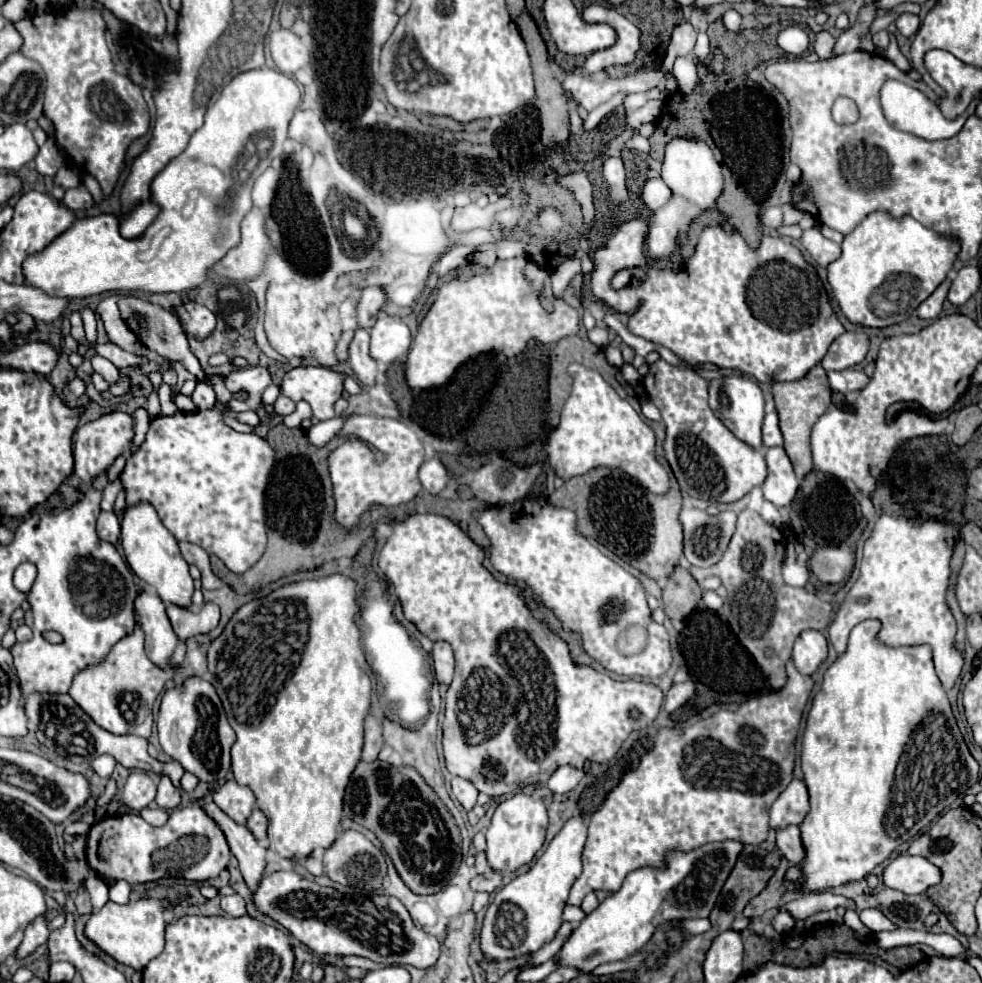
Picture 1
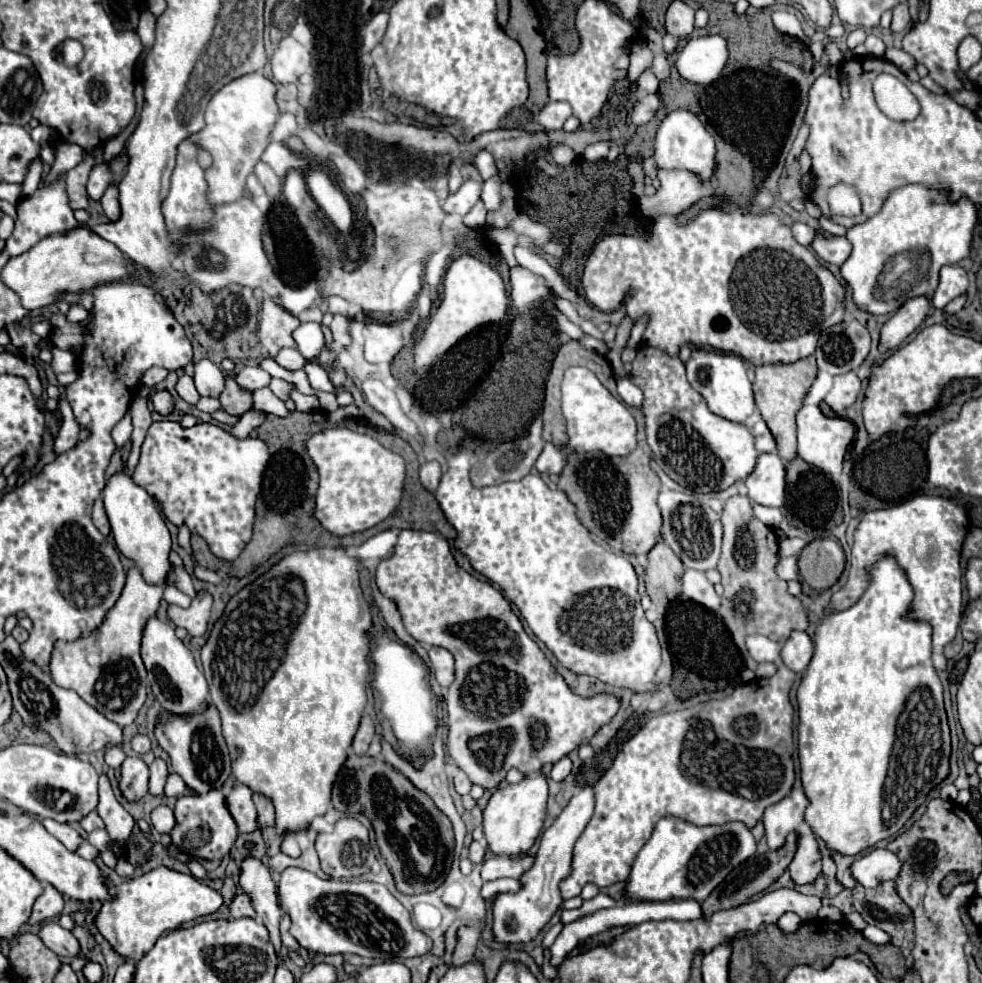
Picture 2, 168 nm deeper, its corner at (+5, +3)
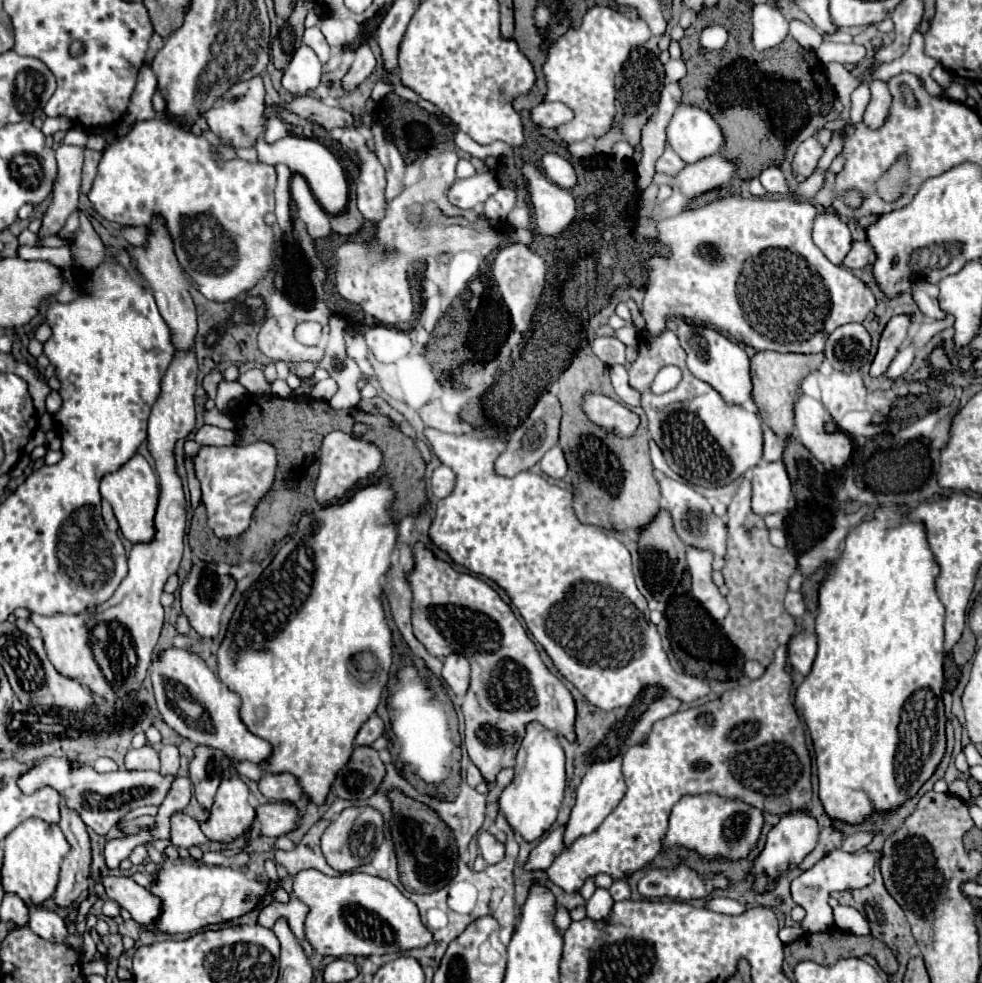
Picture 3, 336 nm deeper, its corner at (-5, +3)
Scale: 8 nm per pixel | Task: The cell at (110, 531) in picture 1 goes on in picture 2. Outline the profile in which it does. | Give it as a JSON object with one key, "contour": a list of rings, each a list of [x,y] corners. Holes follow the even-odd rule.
{"contour":[[[98,498],[98,500],[94,502],[92,522],[94,522],[94,526],[96,526],[104,536],[110,534],[110,522],[108,522],[108,516],[106,516],[106,510],[104,510],[104,502],[102,502],[102,498]]]}

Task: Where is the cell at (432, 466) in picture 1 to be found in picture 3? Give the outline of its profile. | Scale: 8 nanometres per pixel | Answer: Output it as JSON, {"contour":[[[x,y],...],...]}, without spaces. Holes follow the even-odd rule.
{"contour":[[[442,464],[434,470],[434,474],[432,474],[432,494],[436,498],[446,498],[454,490],[454,484],[456,484],[456,476],[448,466]]]}

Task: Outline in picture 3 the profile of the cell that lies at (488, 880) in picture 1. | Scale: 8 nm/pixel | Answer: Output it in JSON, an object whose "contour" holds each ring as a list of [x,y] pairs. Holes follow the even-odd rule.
{"contour":[[[560,826],[556,830],[552,830],[530,854],[528,862],[526,862],[526,868],[528,870],[538,870],[538,868],[550,868],[550,864],[556,860],[556,856],[560,856],[566,848],[564,844],[564,828],[566,826]]]}

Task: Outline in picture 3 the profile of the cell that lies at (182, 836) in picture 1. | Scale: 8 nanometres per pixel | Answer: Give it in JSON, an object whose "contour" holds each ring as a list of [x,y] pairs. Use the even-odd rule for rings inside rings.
{"contour":[[[232,776],[218,786],[214,806],[202,824],[202,832],[212,842],[226,844],[250,828],[254,816],[248,786],[238,776]]]}

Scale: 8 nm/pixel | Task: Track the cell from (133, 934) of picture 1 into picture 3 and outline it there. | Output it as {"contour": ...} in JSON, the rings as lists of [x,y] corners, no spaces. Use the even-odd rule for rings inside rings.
{"contour":[[[172,864],[160,870],[158,884],[152,884],[152,874],[136,872],[132,878],[148,888],[152,894],[162,898],[162,914],[156,928],[168,934],[176,932],[198,932],[210,924],[222,924],[236,920],[254,908],[262,906],[264,896],[268,896],[270,884],[250,878],[240,868],[220,868],[220,866],[194,866],[194,864]]]}

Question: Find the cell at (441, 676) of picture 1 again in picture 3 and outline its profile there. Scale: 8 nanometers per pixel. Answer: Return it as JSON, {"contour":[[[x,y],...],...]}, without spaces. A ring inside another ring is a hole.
{"contour":[[[450,654],[444,658],[444,668],[442,668],[442,678],[444,682],[452,688],[456,696],[464,696],[468,686],[470,686],[470,664],[464,656]]]}

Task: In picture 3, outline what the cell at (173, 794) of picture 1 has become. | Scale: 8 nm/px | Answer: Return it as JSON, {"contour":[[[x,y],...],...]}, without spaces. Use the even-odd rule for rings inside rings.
{"contour":[[[174,744],[162,746],[160,748],[160,762],[162,762],[162,768],[160,768],[162,774],[176,774],[178,772],[178,762],[180,762],[178,746],[174,746]]]}

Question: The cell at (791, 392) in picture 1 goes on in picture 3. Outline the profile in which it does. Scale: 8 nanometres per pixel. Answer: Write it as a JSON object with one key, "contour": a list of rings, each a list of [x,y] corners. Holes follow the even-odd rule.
{"contour":[[[772,350],[756,352],[750,358],[750,376],[752,376],[752,400],[758,406],[760,418],[778,434],[780,438],[792,436],[794,430],[794,412],[792,406],[798,400],[800,380],[816,370],[822,364],[822,354],[780,354]]]}

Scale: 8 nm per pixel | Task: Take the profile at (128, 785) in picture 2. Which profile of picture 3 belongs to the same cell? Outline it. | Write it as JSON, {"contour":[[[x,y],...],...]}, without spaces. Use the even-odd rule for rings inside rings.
{"contour":[[[146,744],[142,748],[130,748],[124,756],[126,770],[160,770],[158,752]]]}

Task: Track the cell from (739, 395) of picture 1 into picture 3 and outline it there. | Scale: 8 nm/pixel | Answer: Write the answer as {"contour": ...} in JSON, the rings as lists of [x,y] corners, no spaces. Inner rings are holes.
{"contour":[[[676,318],[676,334],[678,334],[678,340],[686,352],[686,364],[688,364],[688,370],[708,382],[712,388],[716,388],[722,398],[728,402],[728,404],[744,404],[744,402],[750,402],[752,400],[752,382],[750,382],[750,358],[748,354],[744,352],[744,348],[736,342],[732,342],[728,336],[724,336],[722,332],[714,330],[714,328],[708,328],[708,326],[696,326],[696,324],[690,324],[682,318]]]}

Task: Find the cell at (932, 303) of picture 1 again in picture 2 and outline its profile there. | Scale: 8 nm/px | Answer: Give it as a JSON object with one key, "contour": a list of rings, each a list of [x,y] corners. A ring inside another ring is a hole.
{"contour":[[[916,296],[908,300],[882,328],[882,338],[880,338],[880,350],[888,350],[898,346],[906,336],[910,336],[922,320],[928,316],[930,300],[926,296]]]}

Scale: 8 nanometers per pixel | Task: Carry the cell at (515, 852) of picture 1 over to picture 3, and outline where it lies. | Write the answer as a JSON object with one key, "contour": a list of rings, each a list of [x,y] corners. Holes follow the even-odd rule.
{"contour":[[[538,722],[526,724],[526,734],[516,754],[514,778],[500,794],[500,810],[504,812],[510,826],[518,836],[532,842],[538,840],[556,820],[558,808],[562,806],[566,788],[566,772],[564,772],[564,750],[558,734],[542,728]]]}

